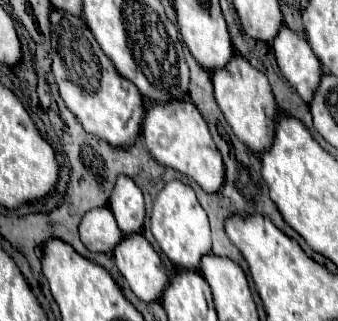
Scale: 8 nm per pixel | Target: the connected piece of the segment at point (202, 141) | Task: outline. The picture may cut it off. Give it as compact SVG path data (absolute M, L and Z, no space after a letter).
M169 102L153 104L143 118L143 138L151 156L189 178L193 178L205 192L219 192L225 180L225 166L221 154L209 134L207 122L199 114L193 102Z

